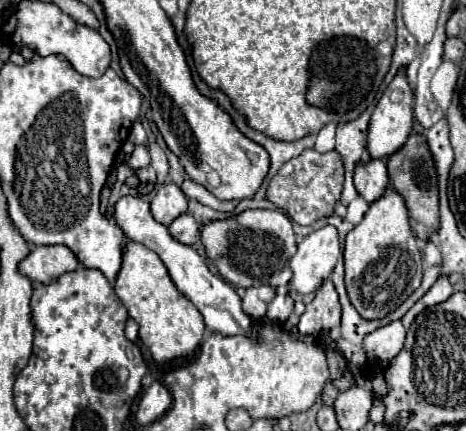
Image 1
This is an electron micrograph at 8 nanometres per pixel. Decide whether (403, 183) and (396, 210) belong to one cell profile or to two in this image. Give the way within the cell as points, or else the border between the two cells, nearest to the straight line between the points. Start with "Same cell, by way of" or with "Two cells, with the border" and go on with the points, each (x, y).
Two cells, with the border (390, 187), (394, 188), (403, 197), (404, 203), (407, 205), (411, 230), (413, 231), (413, 234), (419, 239), (420, 242)

